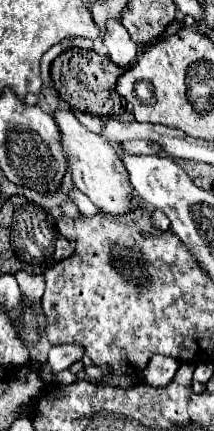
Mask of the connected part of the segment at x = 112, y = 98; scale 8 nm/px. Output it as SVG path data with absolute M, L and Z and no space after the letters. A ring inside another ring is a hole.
M69 48L63 54L59 54L51 64L51 76L61 98L71 108L77 108L81 112L89 112L95 116L117 116L125 112L125 100L115 90L117 78L121 76L121 68L115 66L107 56L101 56L93 50Z

